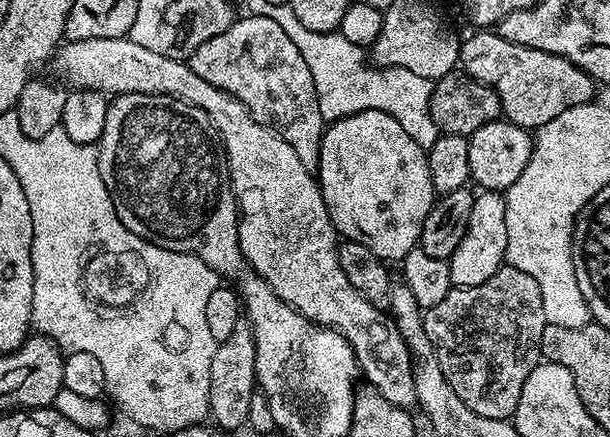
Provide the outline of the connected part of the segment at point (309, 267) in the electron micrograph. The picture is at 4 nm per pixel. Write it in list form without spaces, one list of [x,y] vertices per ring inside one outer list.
[[[122,36],[61,43],[51,57],[51,64],[56,71],[55,79],[65,80],[60,82],[72,90],[89,88],[105,94],[167,94],[189,100],[194,106],[201,108],[212,119],[228,161],[228,177],[232,180],[232,192],[236,195],[236,206],[240,214],[240,252],[245,260],[271,286],[272,292],[292,310],[315,324],[340,332],[352,344],[359,371],[363,379],[368,379],[365,381],[371,387],[377,388],[387,400],[400,408],[411,409],[416,404],[416,373],[412,351],[396,329],[396,321],[391,315],[366,302],[366,298],[362,298],[362,294],[358,294],[358,290],[354,290],[354,286],[346,282],[346,274],[342,274],[342,266],[338,266],[338,233],[328,216],[328,208],[320,193],[317,177],[309,168],[302,166],[302,161],[298,159],[298,154],[294,154],[294,146],[290,146],[290,142],[286,142],[268,125],[259,124],[239,98],[210,86],[206,78],[198,78],[191,63],[154,53],[145,46],[138,46],[138,42]]]

